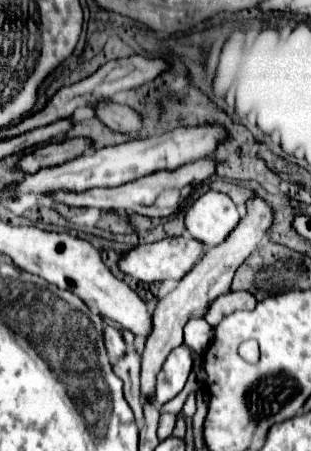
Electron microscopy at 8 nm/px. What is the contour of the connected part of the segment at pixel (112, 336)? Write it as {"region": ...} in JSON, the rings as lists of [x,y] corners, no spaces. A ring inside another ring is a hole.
{"region":[[[107,325],[103,335],[105,335],[105,347],[107,347],[107,353],[109,353],[109,359],[117,361],[119,357],[123,357],[125,355],[125,341],[123,341],[119,329]]]}

